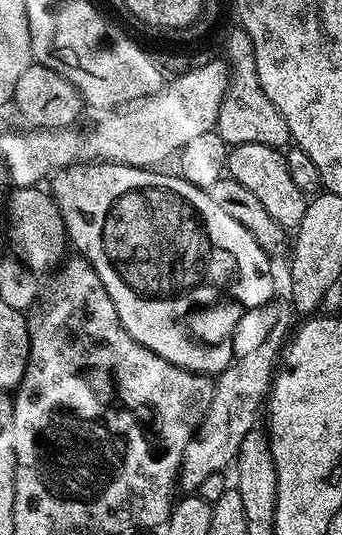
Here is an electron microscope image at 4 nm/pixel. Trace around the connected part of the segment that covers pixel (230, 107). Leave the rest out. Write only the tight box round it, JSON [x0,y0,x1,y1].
[217,29,291,149]

